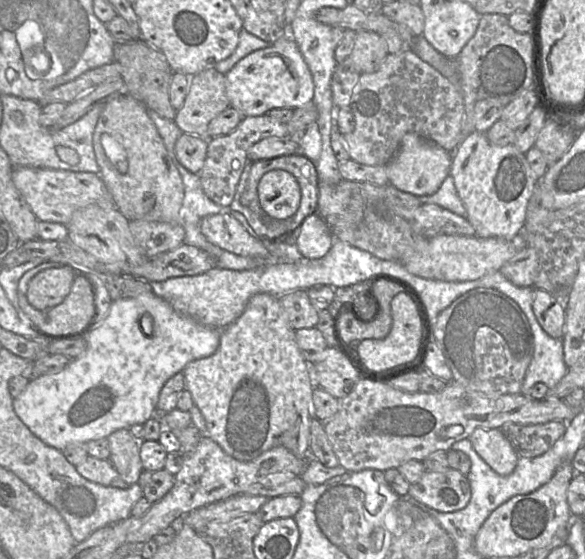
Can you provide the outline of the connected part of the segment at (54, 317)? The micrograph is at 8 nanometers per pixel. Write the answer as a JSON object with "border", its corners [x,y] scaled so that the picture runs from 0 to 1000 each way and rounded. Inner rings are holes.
{"border":[[[74,467],[65,476],[41,488],[31,506],[31,538],[38,556],[58,578],[68,596],[75,599],[113,597],[137,592],[152,574],[157,556],[157,521],[149,499],[142,494],[128,494],[120,524],[97,549],[80,553],[60,553],[48,538],[44,521],[50,503],[68,485],[82,479],[99,478],[99,469]]]}

